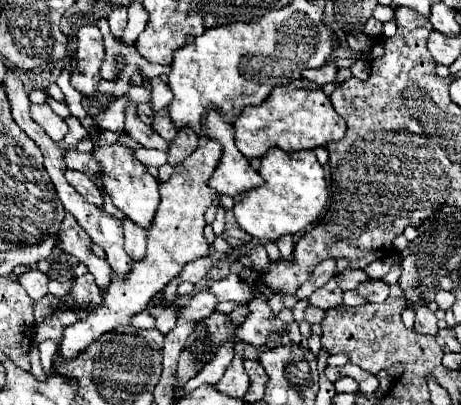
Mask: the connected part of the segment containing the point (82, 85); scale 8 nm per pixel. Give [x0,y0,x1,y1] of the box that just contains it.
[71,24,111,98]

